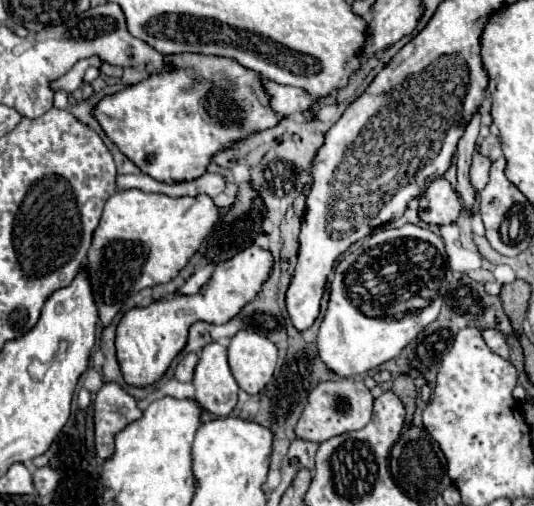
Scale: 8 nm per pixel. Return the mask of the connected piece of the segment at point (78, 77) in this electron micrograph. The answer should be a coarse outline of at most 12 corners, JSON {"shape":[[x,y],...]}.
{"shape":[[98,56],[84,58],[70,72],[52,82],[54,90],[74,92],[88,66],[100,68]]}

